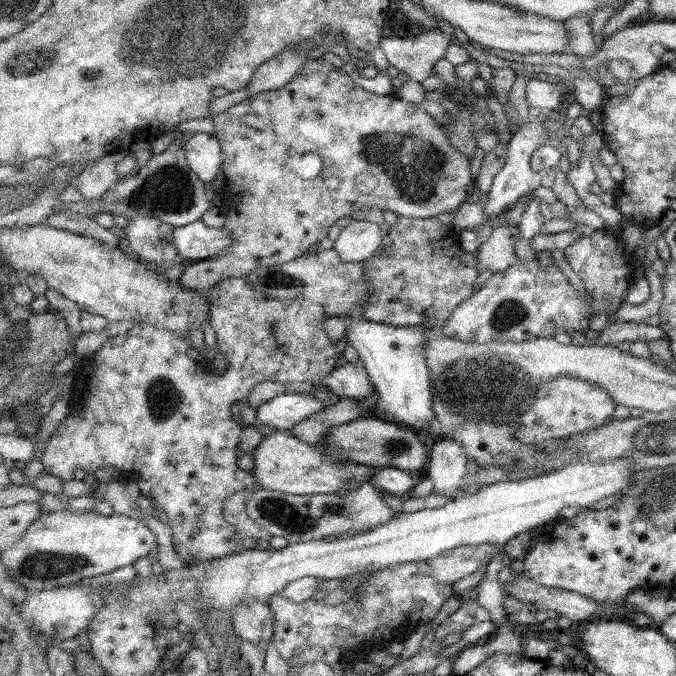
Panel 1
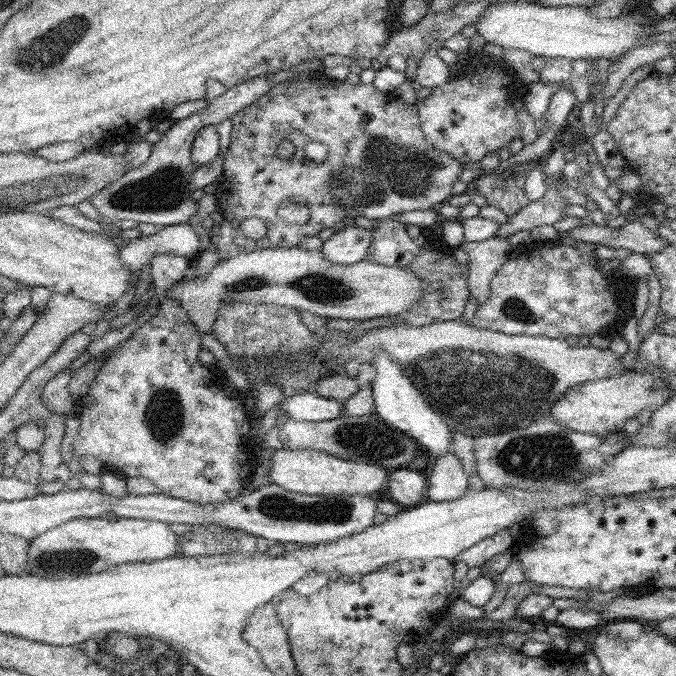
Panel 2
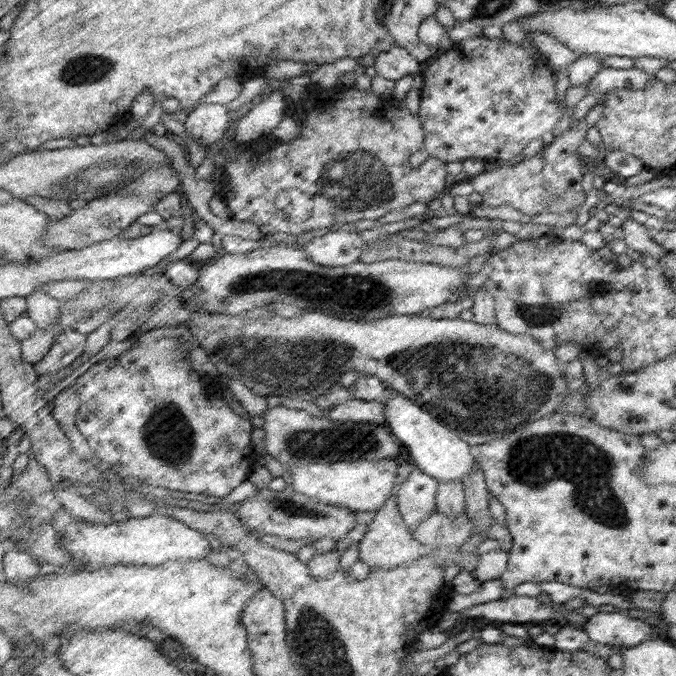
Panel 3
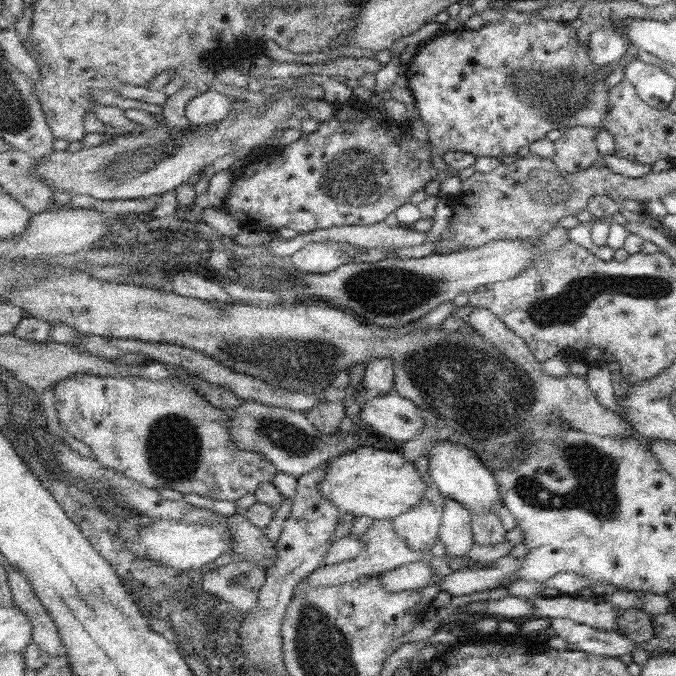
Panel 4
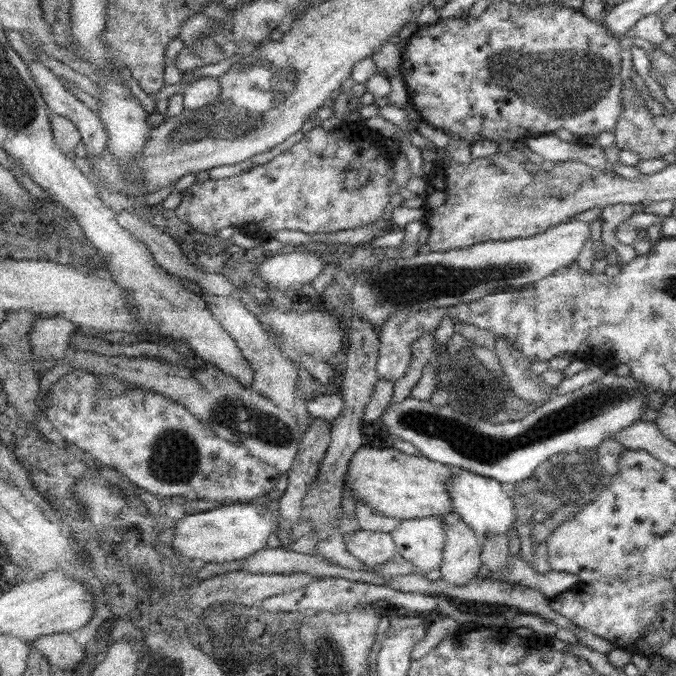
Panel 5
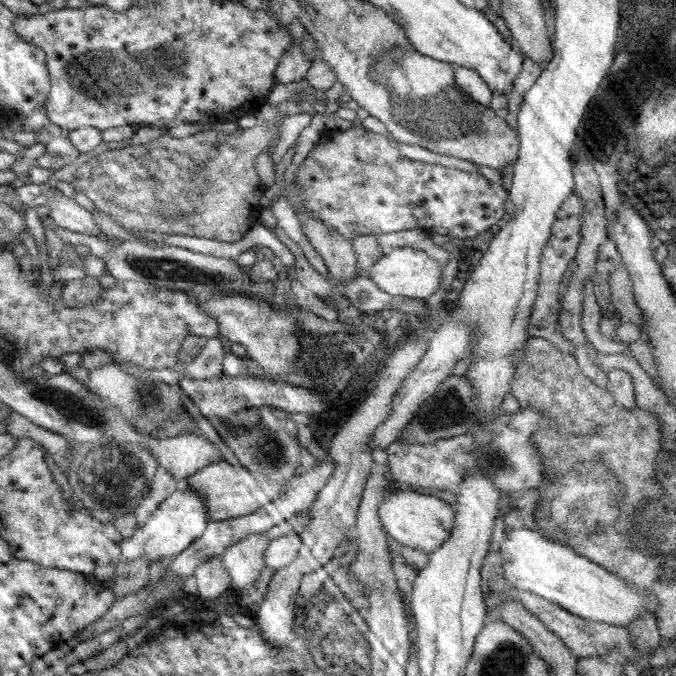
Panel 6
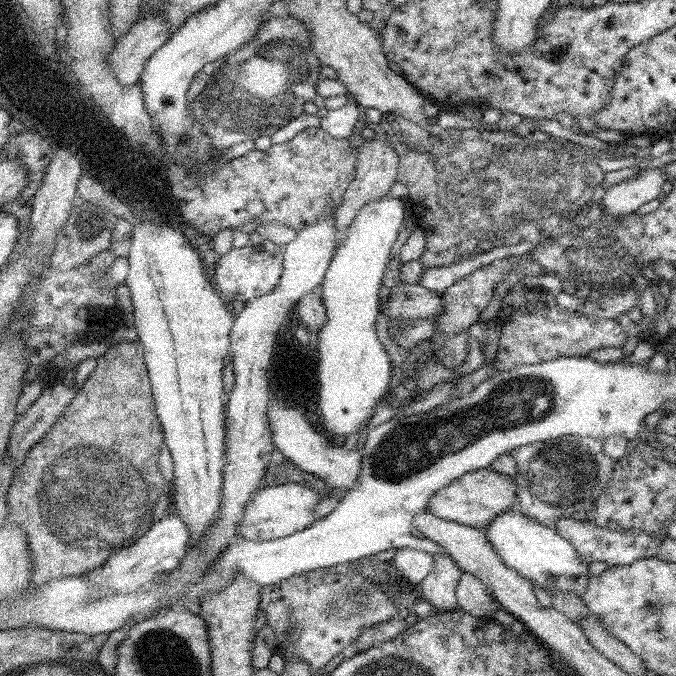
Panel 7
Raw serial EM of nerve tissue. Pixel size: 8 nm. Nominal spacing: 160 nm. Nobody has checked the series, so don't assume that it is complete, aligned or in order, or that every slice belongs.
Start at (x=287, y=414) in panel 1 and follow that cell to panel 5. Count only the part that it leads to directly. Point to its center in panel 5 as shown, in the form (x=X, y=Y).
(x=582, y=421)

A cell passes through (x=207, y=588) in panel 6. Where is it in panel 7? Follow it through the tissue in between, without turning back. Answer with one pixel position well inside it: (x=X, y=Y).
(x=472, y=597)

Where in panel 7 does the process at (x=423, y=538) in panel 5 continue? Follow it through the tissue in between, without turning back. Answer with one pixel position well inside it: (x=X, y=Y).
(x=440, y=586)

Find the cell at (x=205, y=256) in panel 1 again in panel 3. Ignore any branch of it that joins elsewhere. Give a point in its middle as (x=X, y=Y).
(x=117, y=258)

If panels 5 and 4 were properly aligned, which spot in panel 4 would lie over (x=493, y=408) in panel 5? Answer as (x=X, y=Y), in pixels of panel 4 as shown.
(x=493, y=408)

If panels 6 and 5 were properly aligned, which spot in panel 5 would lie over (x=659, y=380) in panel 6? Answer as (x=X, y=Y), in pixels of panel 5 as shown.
(x=16, y=380)

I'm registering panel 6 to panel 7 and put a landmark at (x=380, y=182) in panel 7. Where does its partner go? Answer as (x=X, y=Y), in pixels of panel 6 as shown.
(x=295, y=182)

